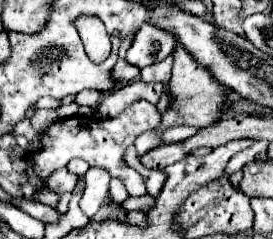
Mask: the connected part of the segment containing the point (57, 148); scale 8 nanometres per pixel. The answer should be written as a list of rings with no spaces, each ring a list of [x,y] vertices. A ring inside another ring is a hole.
[[[137,100],[135,104],[131,104],[131,108],[127,108],[127,112],[123,112],[111,120],[77,118],[77,116],[59,120],[51,128],[47,128],[47,132],[43,132],[41,148],[37,152],[27,154],[27,180],[35,190],[43,190],[47,186],[47,178],[51,176],[51,172],[63,168],[73,158],[81,158],[89,166],[99,166],[111,178],[121,180],[125,184],[129,196],[143,196],[147,192],[143,178],[125,164],[123,156],[125,156],[125,150],[129,146],[133,146],[135,138],[141,132],[157,128],[159,122],[161,122],[161,114],[157,112],[157,108],[153,104],[149,104],[145,100]]]

